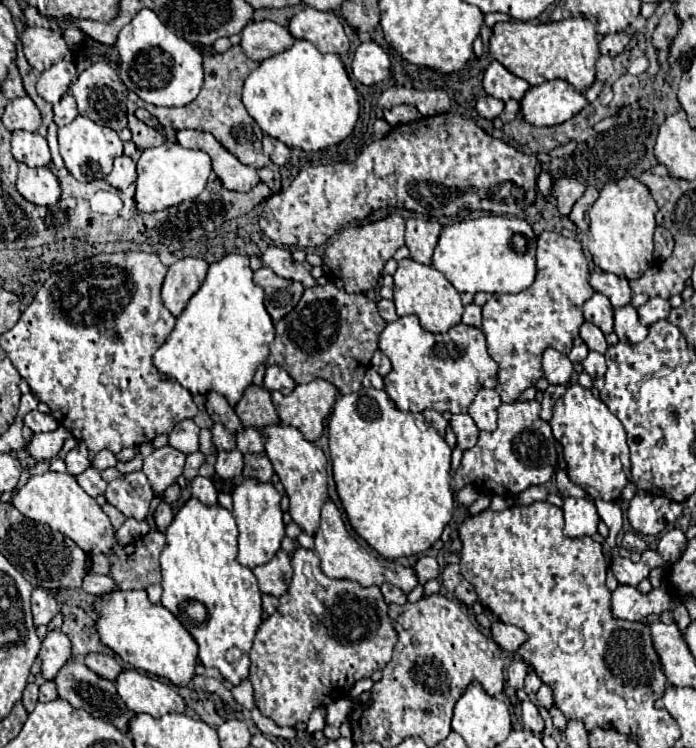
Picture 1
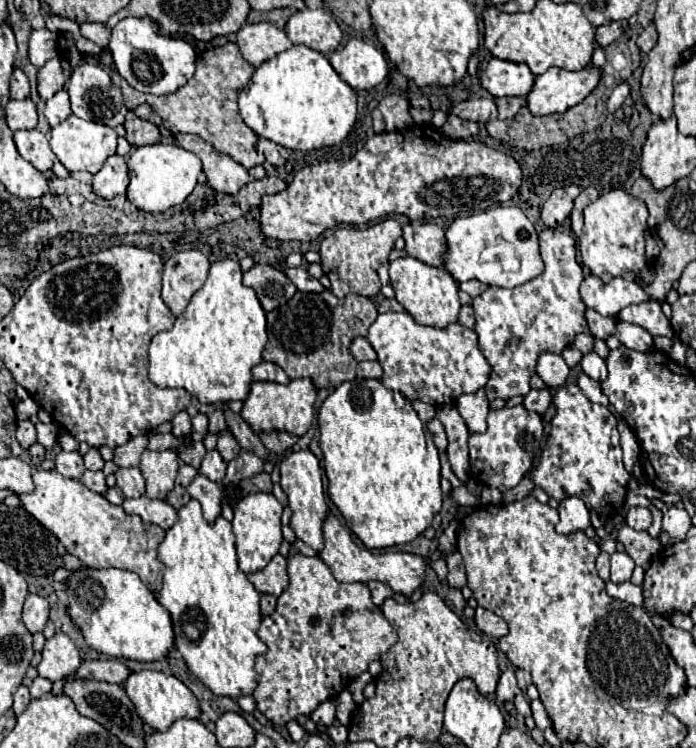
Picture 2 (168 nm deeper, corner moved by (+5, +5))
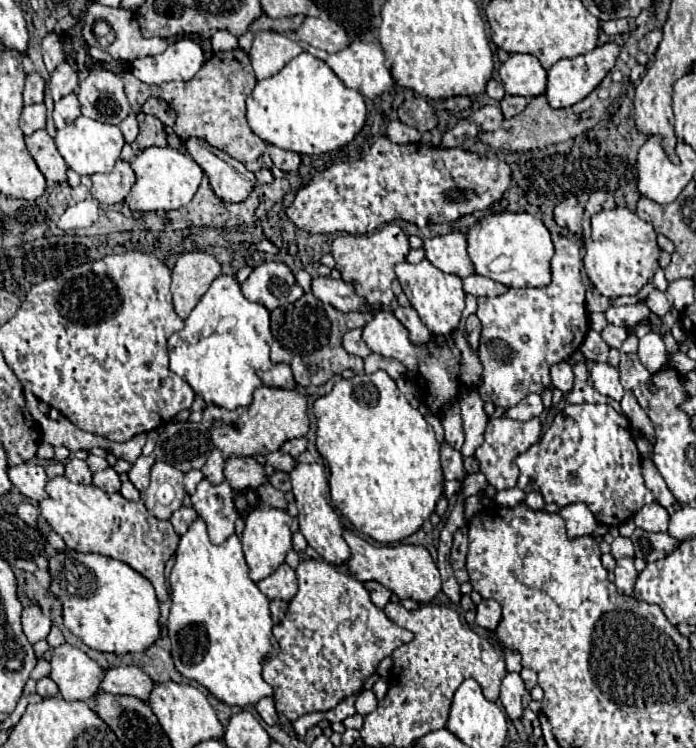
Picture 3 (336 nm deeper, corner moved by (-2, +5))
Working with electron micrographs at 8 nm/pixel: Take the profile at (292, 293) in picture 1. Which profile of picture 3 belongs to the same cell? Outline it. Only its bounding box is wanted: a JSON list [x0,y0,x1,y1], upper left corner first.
[241,262,303,310]

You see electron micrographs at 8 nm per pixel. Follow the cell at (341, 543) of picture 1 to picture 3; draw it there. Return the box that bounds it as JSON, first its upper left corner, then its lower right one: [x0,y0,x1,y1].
[343,530,441,604]

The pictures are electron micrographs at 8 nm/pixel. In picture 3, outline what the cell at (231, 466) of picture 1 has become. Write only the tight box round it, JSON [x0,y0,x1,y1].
[201,448,225,484]

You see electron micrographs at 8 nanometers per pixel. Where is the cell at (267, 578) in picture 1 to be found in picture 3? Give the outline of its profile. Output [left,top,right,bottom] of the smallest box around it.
[257,564,297,602]

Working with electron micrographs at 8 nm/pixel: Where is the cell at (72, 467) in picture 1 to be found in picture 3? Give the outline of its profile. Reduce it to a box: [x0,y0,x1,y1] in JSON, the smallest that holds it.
[65,458,93,484]

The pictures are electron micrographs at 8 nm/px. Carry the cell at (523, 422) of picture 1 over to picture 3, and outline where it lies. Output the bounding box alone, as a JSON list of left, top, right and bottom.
[475,418,541,490]

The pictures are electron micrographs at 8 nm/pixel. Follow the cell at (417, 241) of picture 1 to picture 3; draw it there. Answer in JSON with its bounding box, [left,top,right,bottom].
[423,232,475,278]

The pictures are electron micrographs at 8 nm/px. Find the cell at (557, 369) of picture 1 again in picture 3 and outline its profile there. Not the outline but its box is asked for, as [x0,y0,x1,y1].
[551,362,573,394]

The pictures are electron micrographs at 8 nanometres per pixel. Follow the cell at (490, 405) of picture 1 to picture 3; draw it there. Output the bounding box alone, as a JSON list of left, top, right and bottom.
[459,390,487,456]

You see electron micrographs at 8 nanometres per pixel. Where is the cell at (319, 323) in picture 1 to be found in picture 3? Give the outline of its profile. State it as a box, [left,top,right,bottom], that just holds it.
[271,294,373,388]

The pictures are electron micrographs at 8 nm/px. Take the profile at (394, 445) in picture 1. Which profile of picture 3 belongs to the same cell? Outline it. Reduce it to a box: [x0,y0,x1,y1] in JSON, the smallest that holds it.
[313,370,443,544]

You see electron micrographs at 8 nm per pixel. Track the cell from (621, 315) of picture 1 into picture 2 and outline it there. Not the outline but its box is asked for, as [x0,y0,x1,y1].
[614,318,654,352]

